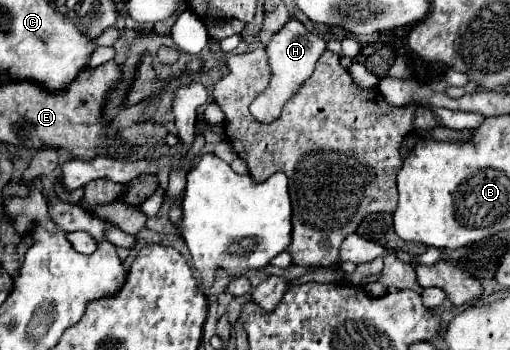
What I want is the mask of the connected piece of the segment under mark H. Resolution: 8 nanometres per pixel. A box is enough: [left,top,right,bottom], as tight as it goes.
[251,18,327,124]

